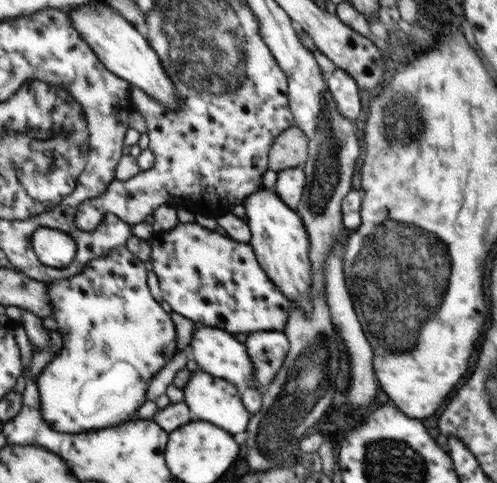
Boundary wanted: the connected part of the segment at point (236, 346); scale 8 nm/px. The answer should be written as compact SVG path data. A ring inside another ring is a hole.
M198 324L194 335L192 335L192 343L189 345L189 350L192 356L194 356L196 364L203 372L215 378L226 380L235 387L246 386L246 388L255 388L254 366L250 362L246 346L239 342L231 333Z

